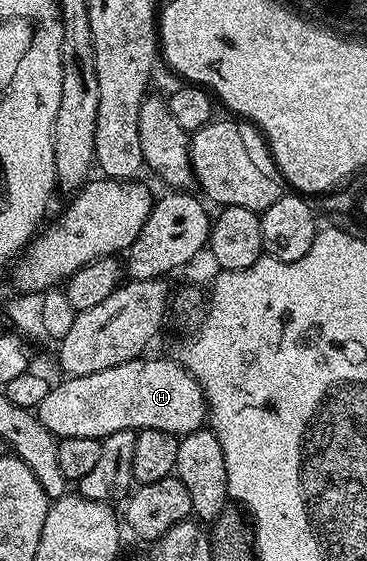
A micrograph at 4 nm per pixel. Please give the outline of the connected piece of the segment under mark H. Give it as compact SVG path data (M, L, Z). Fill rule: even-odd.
M138 357L115 365L113 368L102 369L87 376L62 378L62 383L54 382L49 388L47 397L35 409L37 420L58 440L67 437L91 437L106 439L111 433L120 431L142 431L143 429L163 429L163 433L171 433L178 437L190 435L192 431L200 431L207 423L205 394L195 377L176 358L145 359Z

